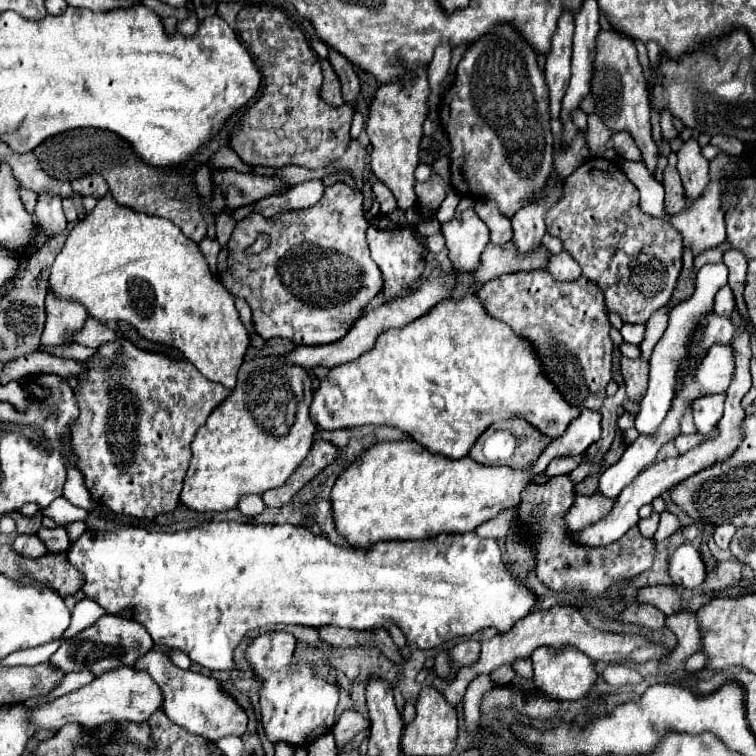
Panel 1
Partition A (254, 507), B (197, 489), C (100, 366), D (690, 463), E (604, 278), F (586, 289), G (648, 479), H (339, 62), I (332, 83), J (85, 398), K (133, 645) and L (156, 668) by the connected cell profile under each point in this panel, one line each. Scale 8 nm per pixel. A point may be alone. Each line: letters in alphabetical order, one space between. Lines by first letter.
A
B
C J
D G
E
F
H
I
K
L

